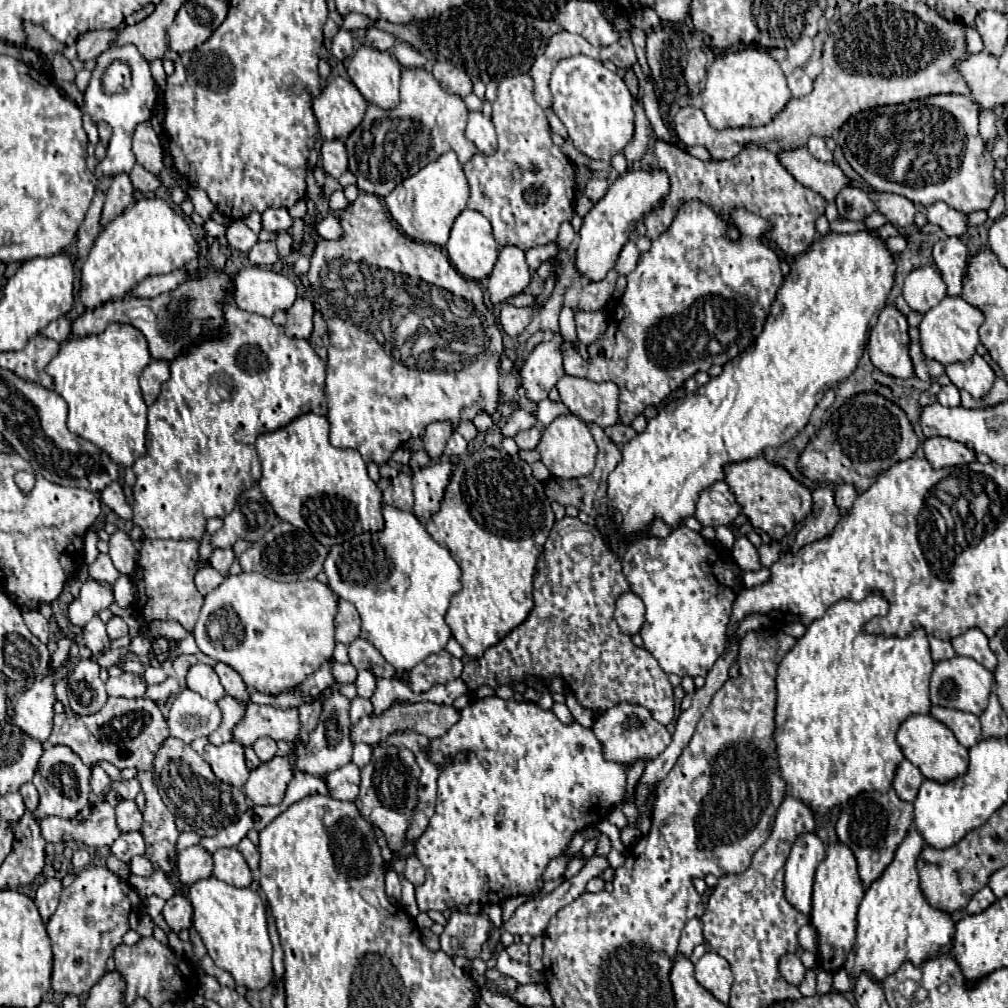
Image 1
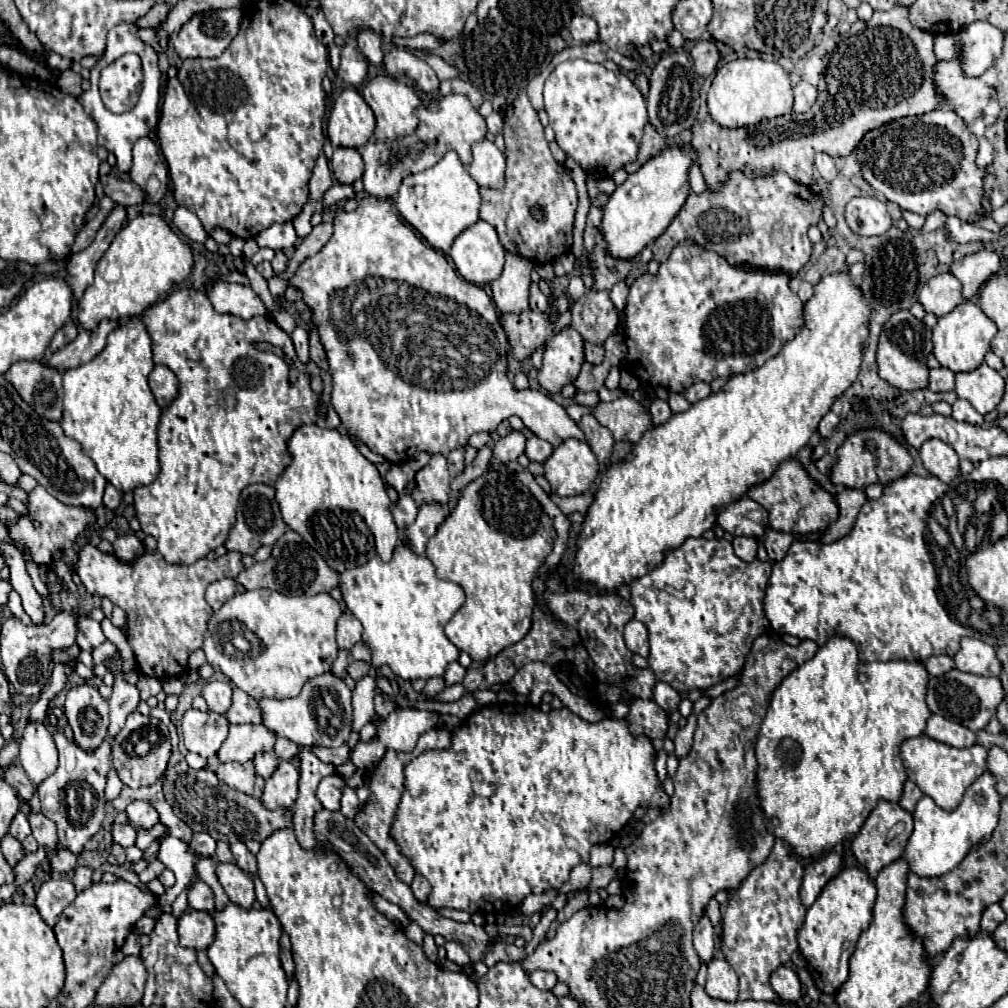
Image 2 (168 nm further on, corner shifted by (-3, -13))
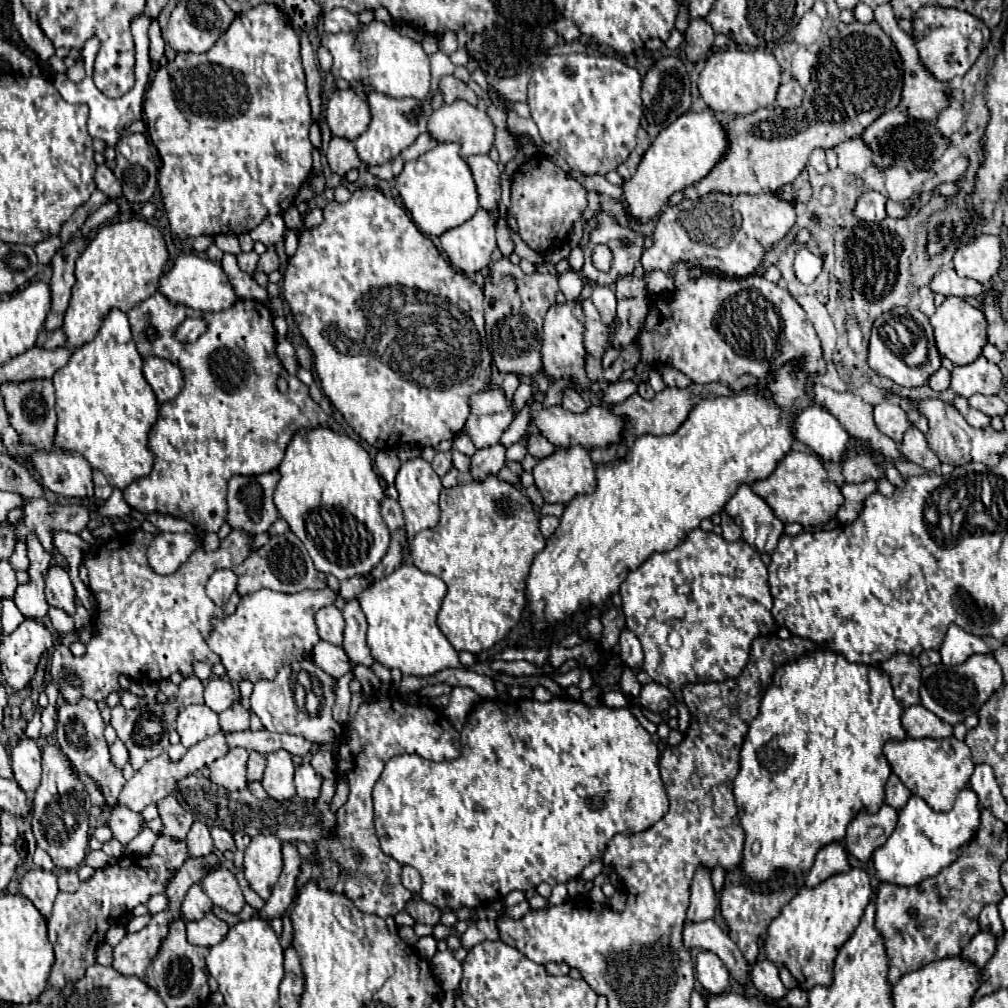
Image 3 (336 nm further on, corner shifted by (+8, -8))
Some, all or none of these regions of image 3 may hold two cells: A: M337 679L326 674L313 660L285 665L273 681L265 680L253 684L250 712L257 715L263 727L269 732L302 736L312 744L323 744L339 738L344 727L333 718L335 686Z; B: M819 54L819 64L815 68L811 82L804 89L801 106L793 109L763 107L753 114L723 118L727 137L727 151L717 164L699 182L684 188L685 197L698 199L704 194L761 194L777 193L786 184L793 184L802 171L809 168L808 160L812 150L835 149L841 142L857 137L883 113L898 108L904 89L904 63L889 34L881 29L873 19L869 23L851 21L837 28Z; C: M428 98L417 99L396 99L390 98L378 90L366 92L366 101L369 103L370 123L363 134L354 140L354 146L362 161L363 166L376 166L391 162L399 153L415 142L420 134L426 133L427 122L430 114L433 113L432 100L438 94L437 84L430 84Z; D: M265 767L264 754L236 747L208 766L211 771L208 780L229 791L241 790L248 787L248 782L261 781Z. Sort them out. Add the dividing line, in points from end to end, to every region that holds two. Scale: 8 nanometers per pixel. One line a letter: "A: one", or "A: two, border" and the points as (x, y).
A: one
B: one
C: one
D: two, border (248, 751), (248, 758), (245, 764), (246, 779), (248, 781)

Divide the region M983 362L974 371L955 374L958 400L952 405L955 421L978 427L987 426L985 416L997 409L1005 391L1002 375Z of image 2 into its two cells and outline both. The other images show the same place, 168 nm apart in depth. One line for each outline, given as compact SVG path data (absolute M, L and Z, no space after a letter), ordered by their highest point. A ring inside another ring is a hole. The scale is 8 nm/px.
M983 362L974 371L955 374L955 392L968 401L976 411L986 416L997 409L1005 391L1002 375Z
M958 399L952 405L953 413L952 418L955 421L970 423L970 425L977 425L978 427L987 426L985 416L976 411L968 401L964 399Z

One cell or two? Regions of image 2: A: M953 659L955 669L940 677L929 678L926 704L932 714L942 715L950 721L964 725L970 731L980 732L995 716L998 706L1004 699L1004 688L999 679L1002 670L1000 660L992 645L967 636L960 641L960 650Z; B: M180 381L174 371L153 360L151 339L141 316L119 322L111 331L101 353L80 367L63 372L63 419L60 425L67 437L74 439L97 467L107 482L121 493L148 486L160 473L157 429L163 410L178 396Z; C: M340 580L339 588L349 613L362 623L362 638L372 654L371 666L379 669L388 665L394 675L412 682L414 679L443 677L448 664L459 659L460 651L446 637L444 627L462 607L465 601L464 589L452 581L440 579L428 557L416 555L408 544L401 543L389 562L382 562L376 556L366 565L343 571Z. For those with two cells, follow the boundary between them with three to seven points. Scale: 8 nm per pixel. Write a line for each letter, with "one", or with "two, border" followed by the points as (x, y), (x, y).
A: two, border (955, 669), (958, 668), (976, 674), (998, 676)
B: two, border (155, 364), (149, 372), (148, 386), (157, 404), (163, 409)
C: one

